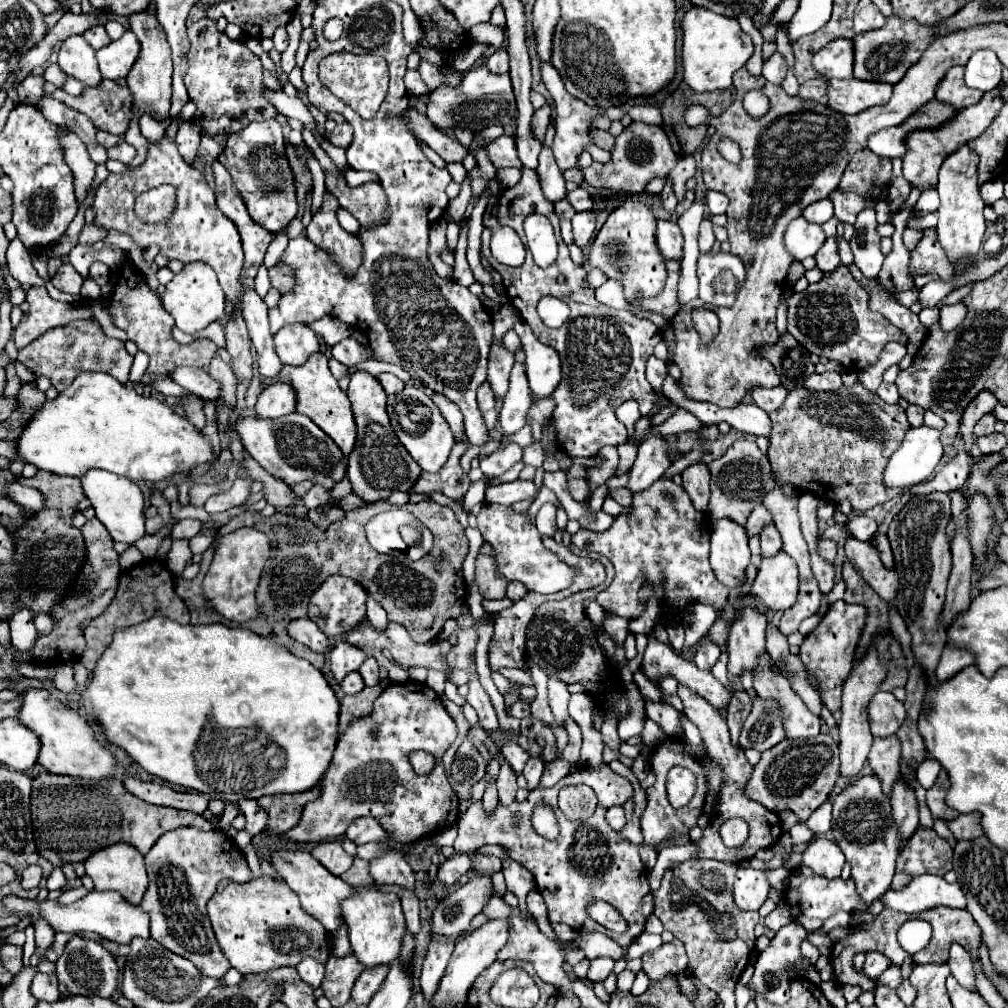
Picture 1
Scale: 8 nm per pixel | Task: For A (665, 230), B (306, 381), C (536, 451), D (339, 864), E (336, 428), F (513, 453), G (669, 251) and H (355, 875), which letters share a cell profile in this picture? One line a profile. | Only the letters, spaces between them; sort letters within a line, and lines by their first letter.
A G
B E
C
D
F
H

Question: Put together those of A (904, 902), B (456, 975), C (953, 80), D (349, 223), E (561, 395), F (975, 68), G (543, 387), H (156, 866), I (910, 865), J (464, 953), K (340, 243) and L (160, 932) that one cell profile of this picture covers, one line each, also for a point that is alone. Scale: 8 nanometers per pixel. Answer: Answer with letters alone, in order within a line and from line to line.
A
B J
C
D
E
F
G
H L
I
K

